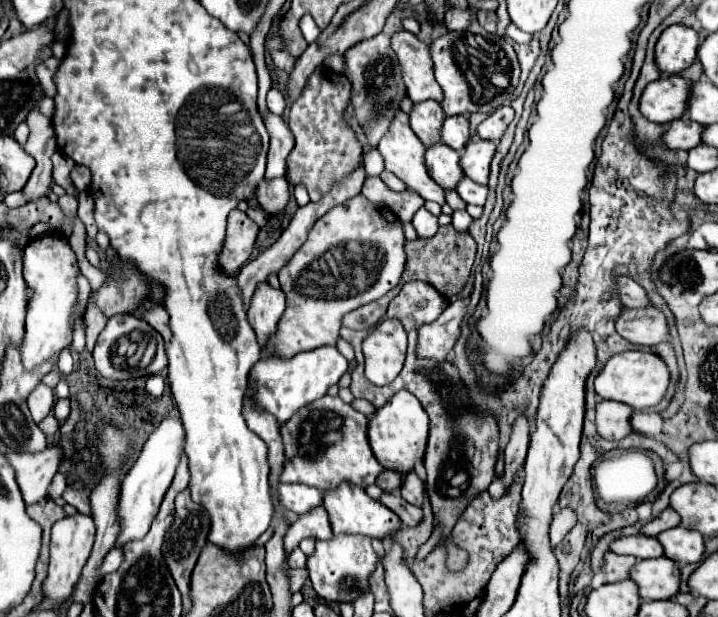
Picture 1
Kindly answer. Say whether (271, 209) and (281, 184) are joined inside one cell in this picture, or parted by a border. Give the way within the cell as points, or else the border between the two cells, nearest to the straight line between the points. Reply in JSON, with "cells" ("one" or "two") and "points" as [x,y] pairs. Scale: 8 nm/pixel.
{"cells":"one","points":[[281,197]]}

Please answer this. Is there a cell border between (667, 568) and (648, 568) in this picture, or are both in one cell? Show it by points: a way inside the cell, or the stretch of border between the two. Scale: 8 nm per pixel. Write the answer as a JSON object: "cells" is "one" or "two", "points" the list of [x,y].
{"cells":"one","points":[[657,564]]}

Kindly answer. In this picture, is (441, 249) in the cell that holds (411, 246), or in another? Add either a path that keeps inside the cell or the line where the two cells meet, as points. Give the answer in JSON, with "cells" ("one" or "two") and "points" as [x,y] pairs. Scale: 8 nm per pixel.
{"cells":"one","points":[[413,247]]}

